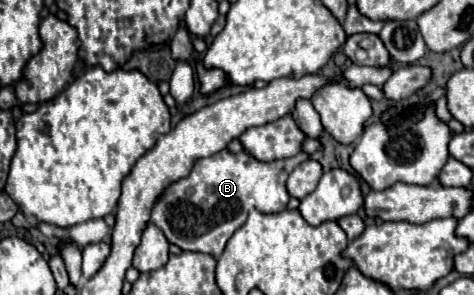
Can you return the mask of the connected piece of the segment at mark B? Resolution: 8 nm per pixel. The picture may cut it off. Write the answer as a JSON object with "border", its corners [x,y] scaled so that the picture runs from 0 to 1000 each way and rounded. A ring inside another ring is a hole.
{"border":[[[473,502],[468,515],[414,549],[401,597],[363,617],[342,651],[338,678],[329,678],[316,746],[346,786],[354,820],[380,834],[384,847],[430,854],[460,875],[485,800],[515,759],[527,705],[557,725],[603,712],[612,678],[603,603],[650,536],[650,522],[633,515],[612,536],[549,549],[519,508],[494,522]]]}

